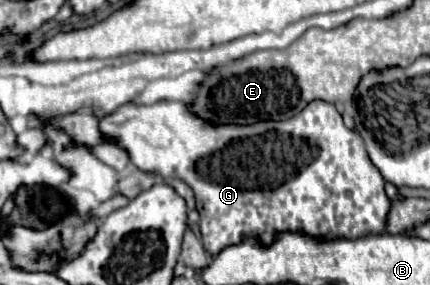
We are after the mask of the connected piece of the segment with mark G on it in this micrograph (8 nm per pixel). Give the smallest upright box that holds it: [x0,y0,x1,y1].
[99,77,389,257]

